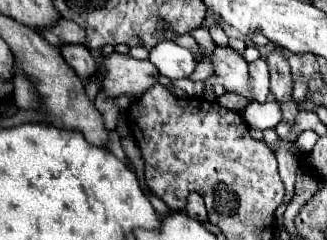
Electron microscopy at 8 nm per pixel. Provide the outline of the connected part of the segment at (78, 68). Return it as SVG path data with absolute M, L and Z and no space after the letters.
M63 46L61 56L83 82L87 82L97 72L97 60L85 46Z

